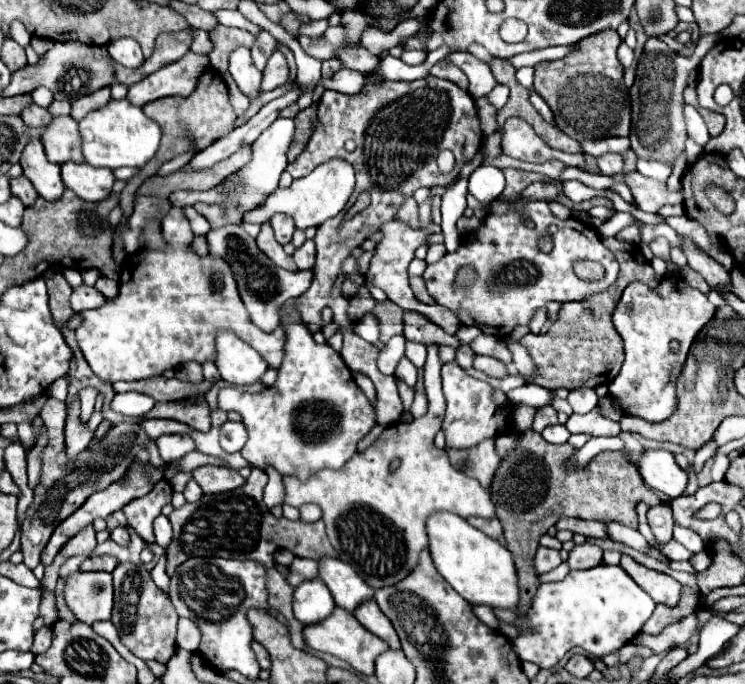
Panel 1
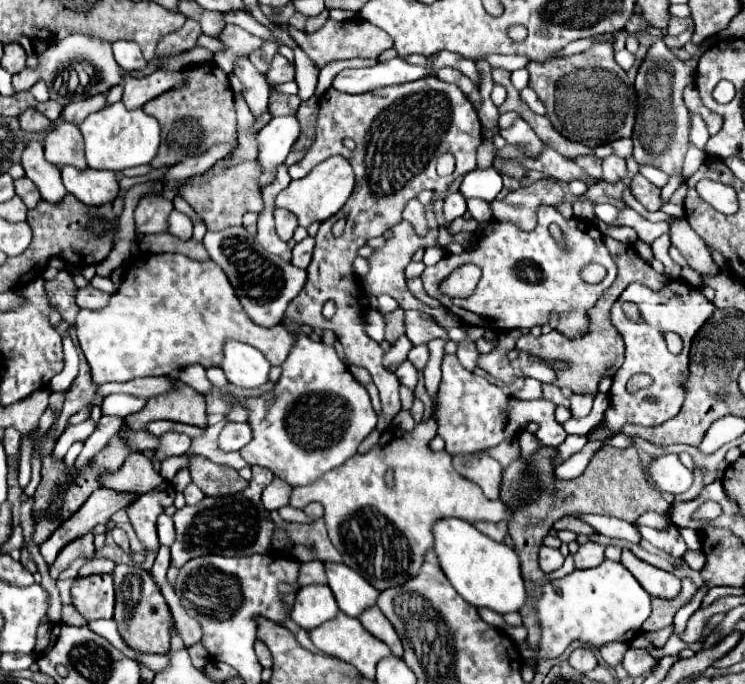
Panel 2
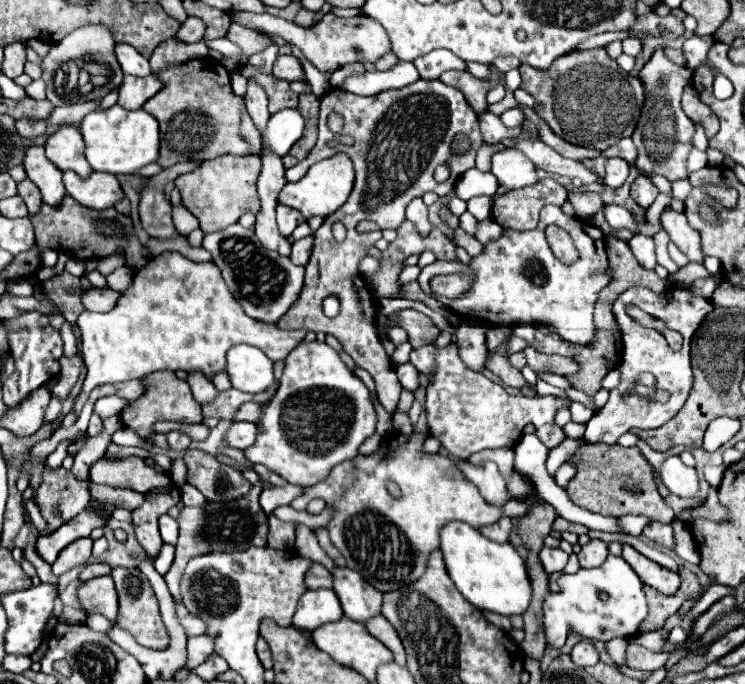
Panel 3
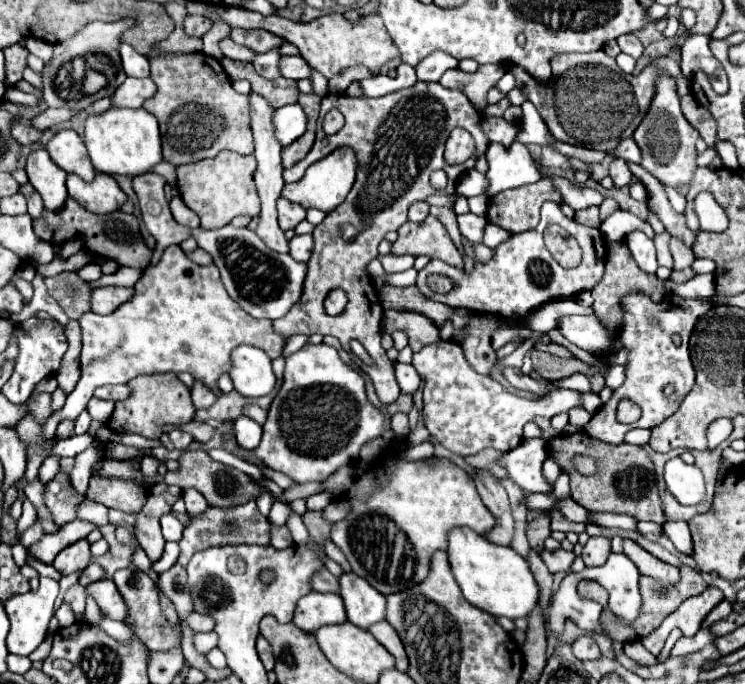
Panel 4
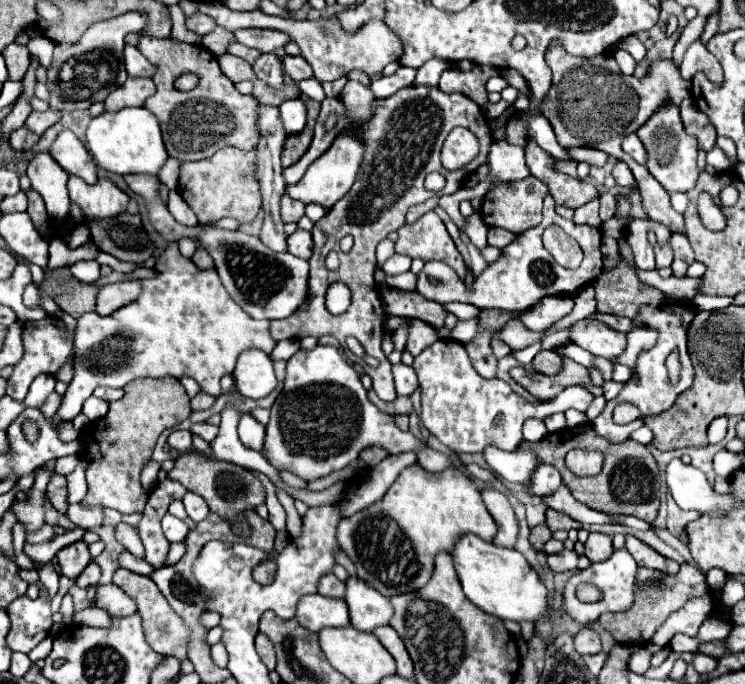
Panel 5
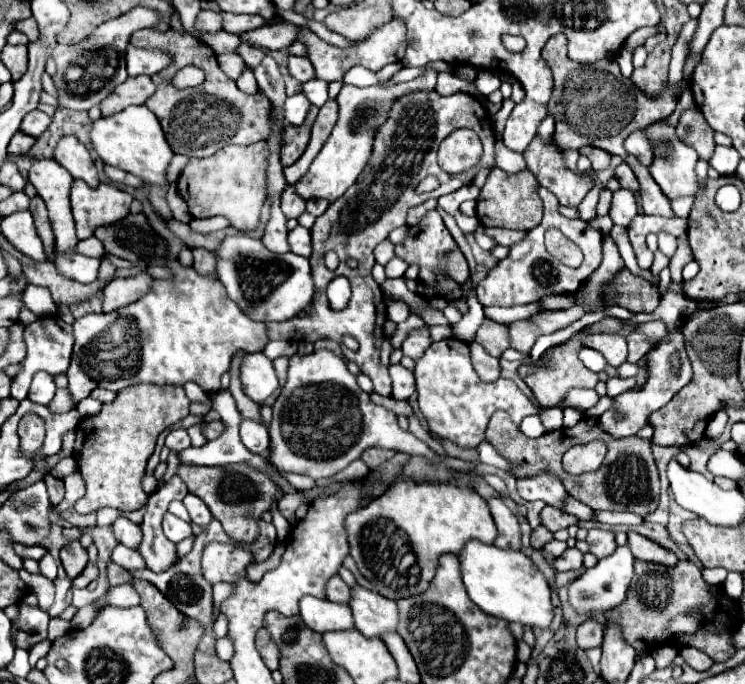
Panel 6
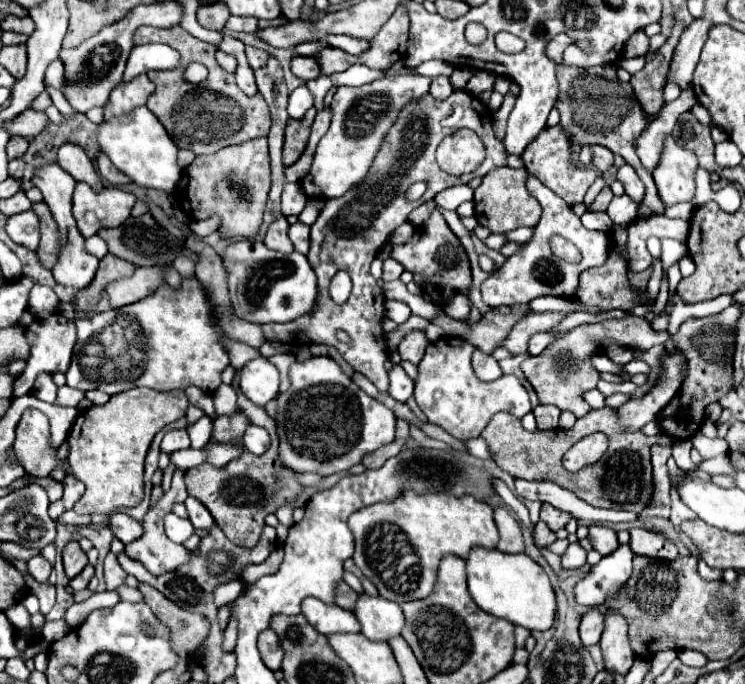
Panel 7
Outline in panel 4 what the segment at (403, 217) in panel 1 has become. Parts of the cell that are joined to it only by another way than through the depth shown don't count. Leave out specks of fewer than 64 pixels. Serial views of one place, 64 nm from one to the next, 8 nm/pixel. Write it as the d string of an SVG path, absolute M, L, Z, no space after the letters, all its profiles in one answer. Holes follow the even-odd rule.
M414 202L410 208L408 208L408 220L412 222L424 222L424 218L428 216L428 204L426 202Z

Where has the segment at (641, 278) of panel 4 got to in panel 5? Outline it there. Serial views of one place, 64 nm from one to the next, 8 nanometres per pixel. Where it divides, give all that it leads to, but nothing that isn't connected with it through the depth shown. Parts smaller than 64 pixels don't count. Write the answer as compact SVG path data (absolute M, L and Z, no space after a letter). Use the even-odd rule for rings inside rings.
M620 256L616 268L604 270L594 282L596 290L596 312L626 316L636 314L638 304L648 304L657 308L664 302L664 294L654 286L640 282L638 274L626 260Z

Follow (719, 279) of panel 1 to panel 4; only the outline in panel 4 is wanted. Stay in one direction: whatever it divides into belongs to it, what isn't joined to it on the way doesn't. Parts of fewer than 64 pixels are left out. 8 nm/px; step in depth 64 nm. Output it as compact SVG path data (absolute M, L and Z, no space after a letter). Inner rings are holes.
M628 164L628 166L630 166L630 170L632 170L632 174L638 176L638 178L644 182L644 186L648 188L648 192L652 194L652 202L648 202L648 206L652 206L652 208L656 210L656 214L658 214L658 218L662 220L666 232L668 232L670 236L682 240L688 248L692 248L692 244L694 244L694 240L696 240L696 234L686 226L684 214L678 214L678 212L672 210L672 206L670 206L670 202L668 202L668 198L666 198L666 192L664 192L664 188L662 188L662 184L660 184L660 180L656 180L652 174L648 174L648 172L646 172L642 166L638 166L638 164Z

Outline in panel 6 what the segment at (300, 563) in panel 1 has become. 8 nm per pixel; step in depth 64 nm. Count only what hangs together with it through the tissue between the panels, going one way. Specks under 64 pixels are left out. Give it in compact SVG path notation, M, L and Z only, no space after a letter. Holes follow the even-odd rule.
M332 576L332 578L326 582L326 598L328 598L328 600L346 604L346 602L348 602L348 594L350 594L350 588L344 584L344 580L342 580L340 576Z

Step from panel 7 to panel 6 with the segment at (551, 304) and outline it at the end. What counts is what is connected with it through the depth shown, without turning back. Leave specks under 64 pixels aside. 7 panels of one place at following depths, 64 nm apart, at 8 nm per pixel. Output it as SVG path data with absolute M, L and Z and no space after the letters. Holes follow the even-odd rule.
M538 304L532 306L514 306L514 308L484 308L484 316L492 322L516 322L516 320L526 320L538 310Z

